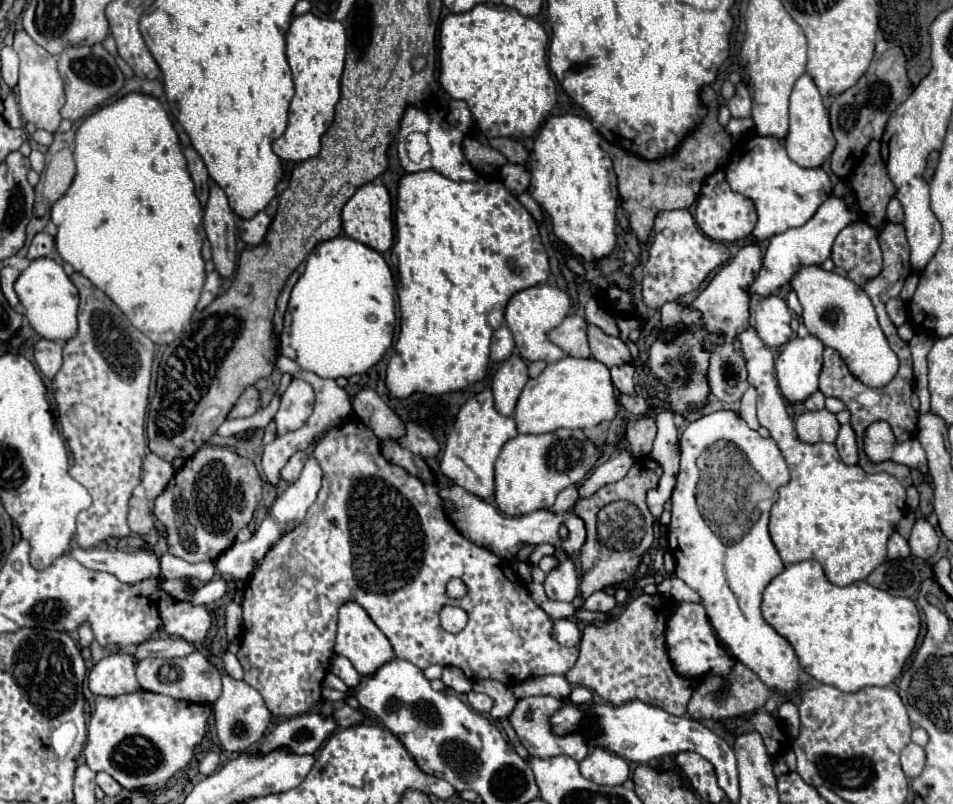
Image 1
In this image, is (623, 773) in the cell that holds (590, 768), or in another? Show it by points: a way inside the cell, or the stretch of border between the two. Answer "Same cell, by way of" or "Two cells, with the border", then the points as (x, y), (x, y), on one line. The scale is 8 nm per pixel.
Same cell, by way of (608, 766)

